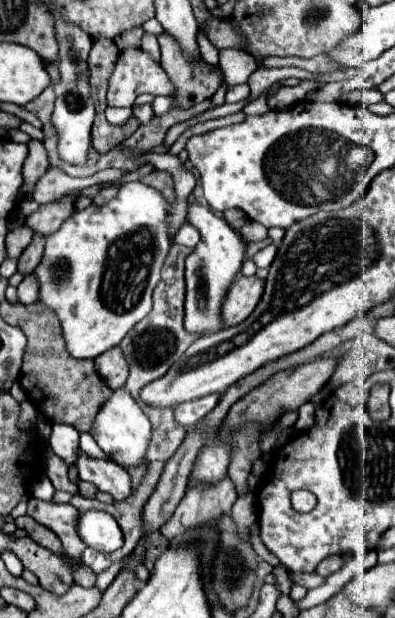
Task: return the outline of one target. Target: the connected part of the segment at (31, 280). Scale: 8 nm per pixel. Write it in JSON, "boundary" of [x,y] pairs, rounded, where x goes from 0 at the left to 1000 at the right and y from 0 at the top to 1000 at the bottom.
{"boundary":[[[78,442],[78,445],[68,445],[68,448],[48,458],[48,464],[43,464],[43,481],[48,481],[53,490],[89,490],[89,487],[99,487],[99,481],[104,481],[99,471],[104,471],[104,468],[99,468],[99,451],[94,451],[89,442]]]}

